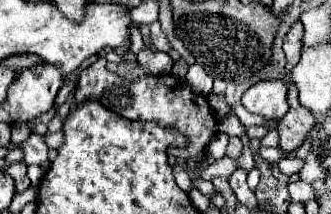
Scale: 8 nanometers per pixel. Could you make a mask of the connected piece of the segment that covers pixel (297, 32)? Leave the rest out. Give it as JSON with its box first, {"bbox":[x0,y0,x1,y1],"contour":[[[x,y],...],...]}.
{"bbox":[283,21,303,81],"contour":[[[297,21],[291,25],[289,33],[285,35],[283,41],[283,51],[287,57],[287,65],[285,65],[285,79],[289,81],[289,71],[293,69],[293,65],[299,61],[301,57],[301,47],[303,47],[303,23]]]}

